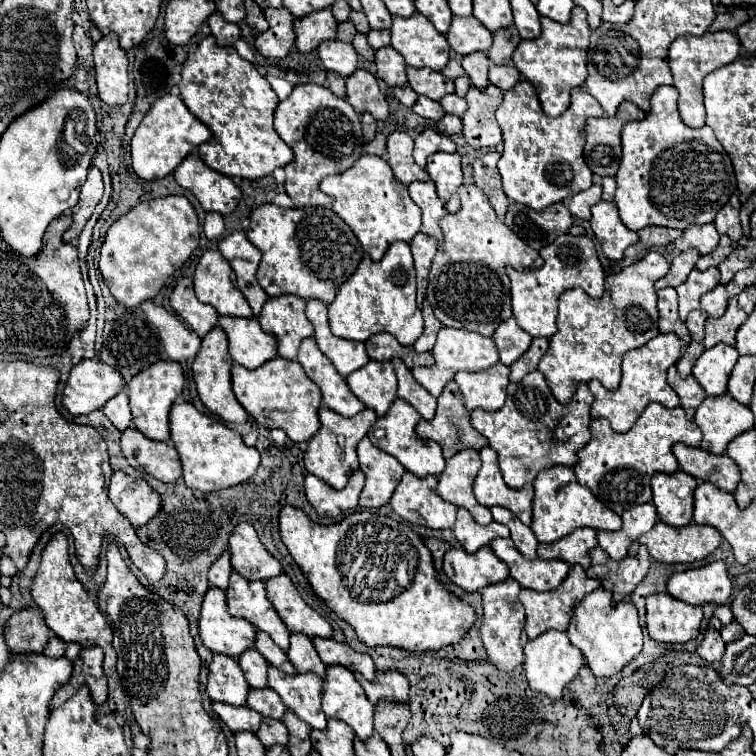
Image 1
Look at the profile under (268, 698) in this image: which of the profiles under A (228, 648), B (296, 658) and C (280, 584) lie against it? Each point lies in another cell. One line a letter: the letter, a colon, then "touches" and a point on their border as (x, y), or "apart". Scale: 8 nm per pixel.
A: apart
B: apart
C: apart

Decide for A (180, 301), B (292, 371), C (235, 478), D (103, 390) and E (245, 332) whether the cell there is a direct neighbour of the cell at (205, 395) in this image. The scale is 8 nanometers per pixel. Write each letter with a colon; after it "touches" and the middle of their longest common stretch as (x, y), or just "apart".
A: touches (209, 331)
B: touches (235, 394)
C: touches (221, 420)
D: apart
E: touches (227, 341)

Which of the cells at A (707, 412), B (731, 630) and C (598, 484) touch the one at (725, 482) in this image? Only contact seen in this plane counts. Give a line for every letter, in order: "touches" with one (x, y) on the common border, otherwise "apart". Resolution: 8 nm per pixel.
A: touches (709, 452)
B: apart
C: touches (673, 452)

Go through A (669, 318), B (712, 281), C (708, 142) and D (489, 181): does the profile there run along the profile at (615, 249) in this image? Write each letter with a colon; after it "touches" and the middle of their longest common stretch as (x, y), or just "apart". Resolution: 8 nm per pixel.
A: apart
B: apart
C: touches (621, 218)
D: apart

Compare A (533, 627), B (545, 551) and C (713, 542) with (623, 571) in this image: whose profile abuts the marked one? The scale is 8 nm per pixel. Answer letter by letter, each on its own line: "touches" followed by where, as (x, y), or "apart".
A: touches (594, 577)
B: touches (589, 557)
C: touches (647, 550)

